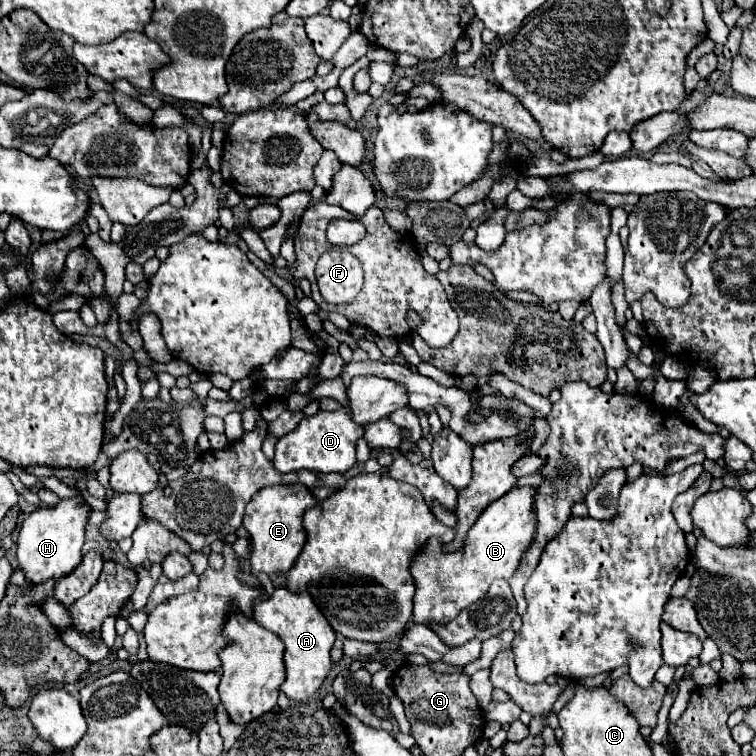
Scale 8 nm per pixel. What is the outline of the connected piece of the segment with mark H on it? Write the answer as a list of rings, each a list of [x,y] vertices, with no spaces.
[[[62,499],[54,507],[40,507],[32,511],[20,527],[16,559],[20,569],[30,583],[44,583],[48,579],[62,579],[70,575],[82,559],[82,543],[84,543],[84,527],[88,521],[90,507],[84,499]]]

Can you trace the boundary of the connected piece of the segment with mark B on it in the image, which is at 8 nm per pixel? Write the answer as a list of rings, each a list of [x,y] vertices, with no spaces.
[[[514,487],[506,497],[486,507],[474,527],[468,531],[464,547],[456,553],[442,553],[442,541],[430,539],[422,551],[412,557],[412,577],[416,585],[412,621],[430,627],[432,623],[450,623],[464,607],[478,601],[494,579],[510,579],[520,557],[536,533],[532,495],[534,487]]]

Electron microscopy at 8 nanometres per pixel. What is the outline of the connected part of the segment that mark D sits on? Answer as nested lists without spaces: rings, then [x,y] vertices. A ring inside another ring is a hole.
[[[346,407],[338,411],[320,411],[312,417],[304,417],[294,431],[278,439],[274,467],[280,473],[292,473],[300,469],[316,473],[346,473],[356,463],[356,441],[364,435],[364,425],[354,423],[346,415]]]

